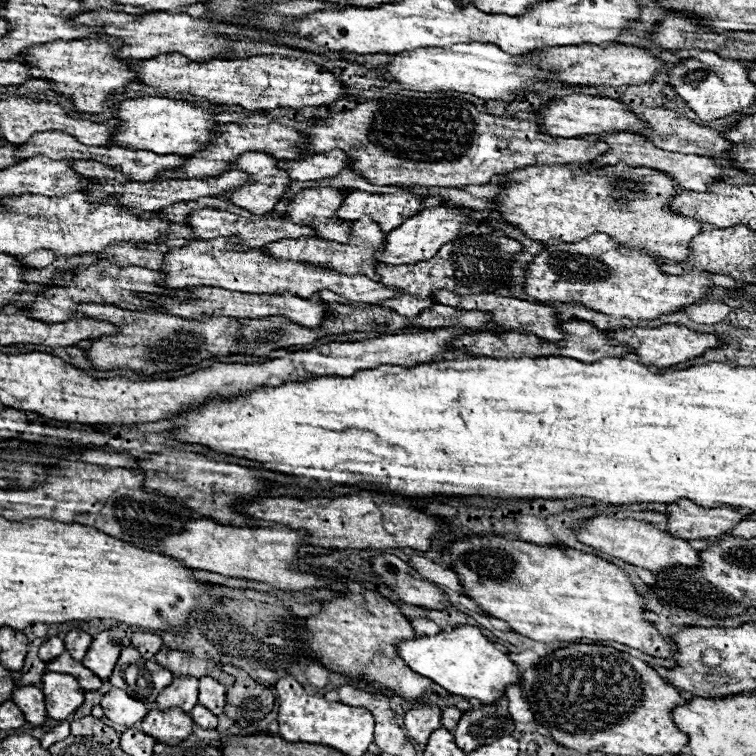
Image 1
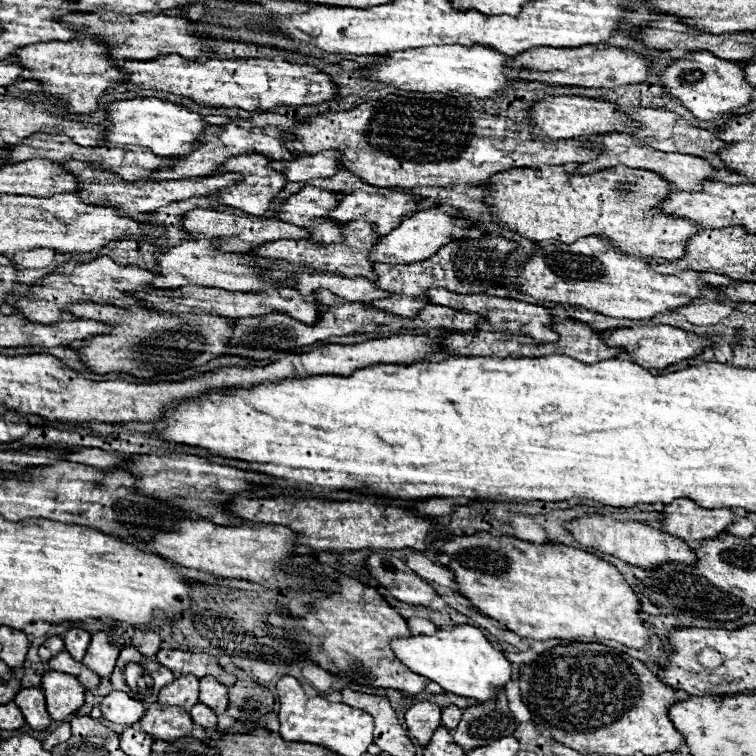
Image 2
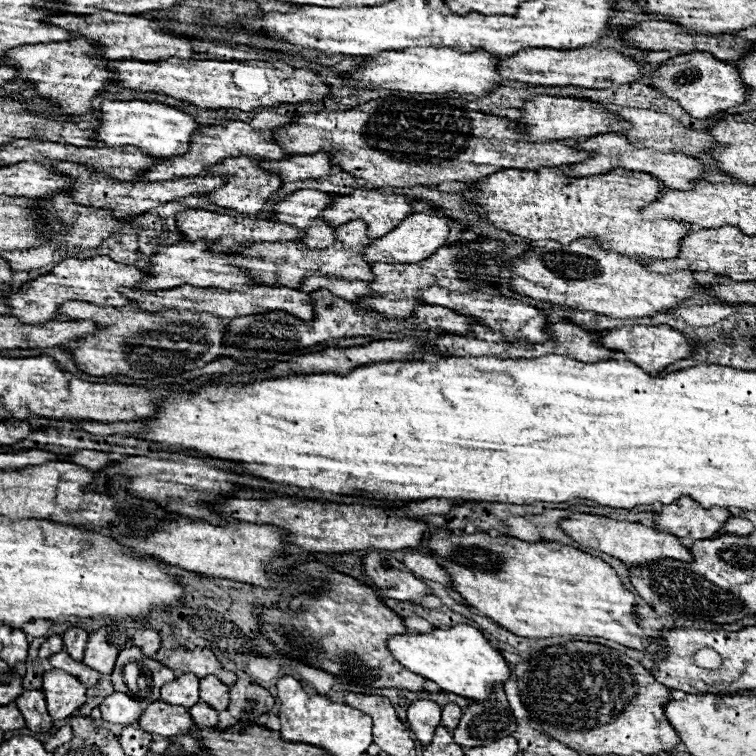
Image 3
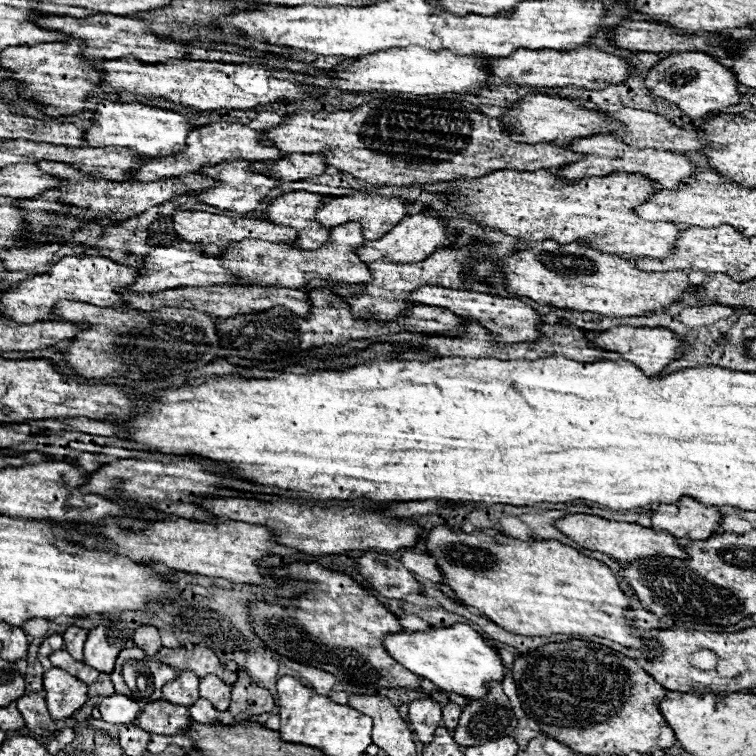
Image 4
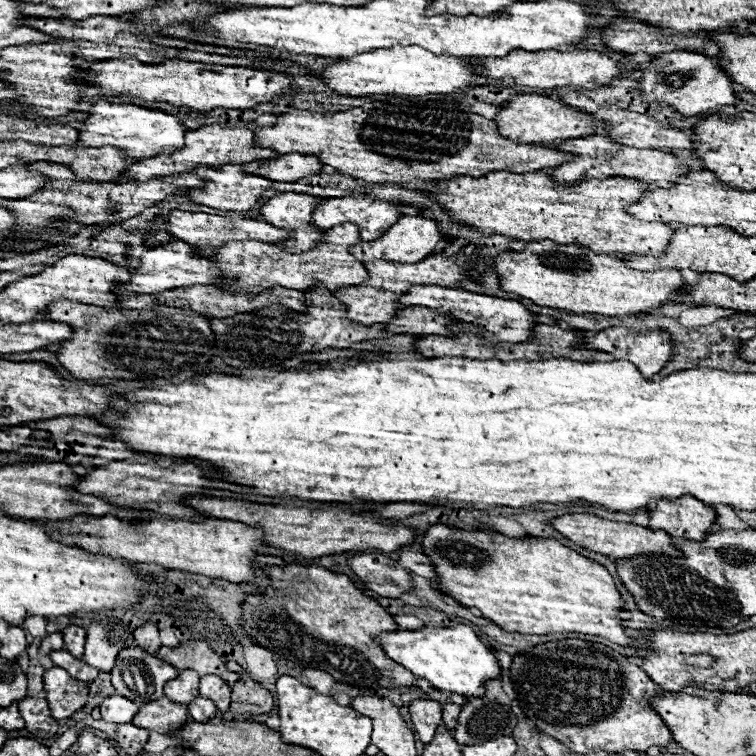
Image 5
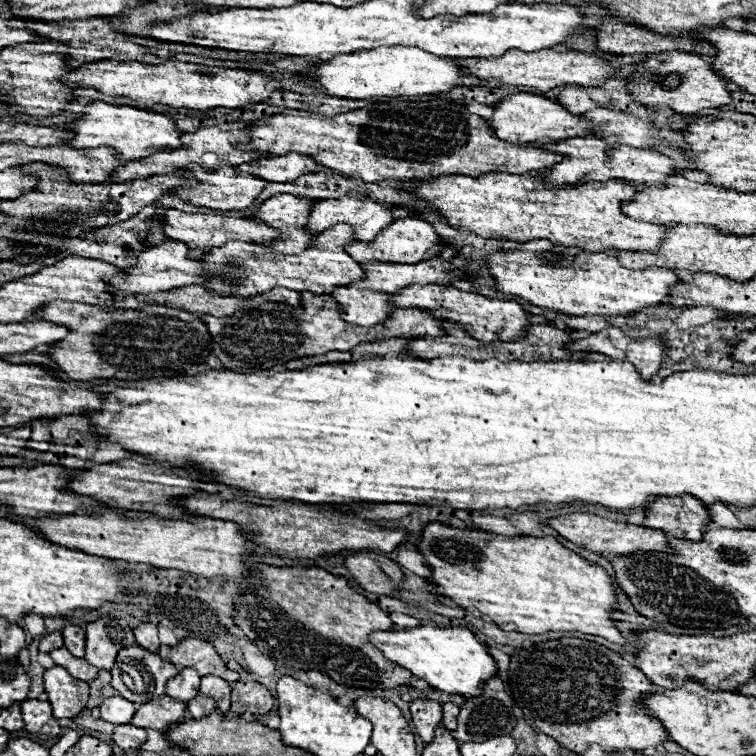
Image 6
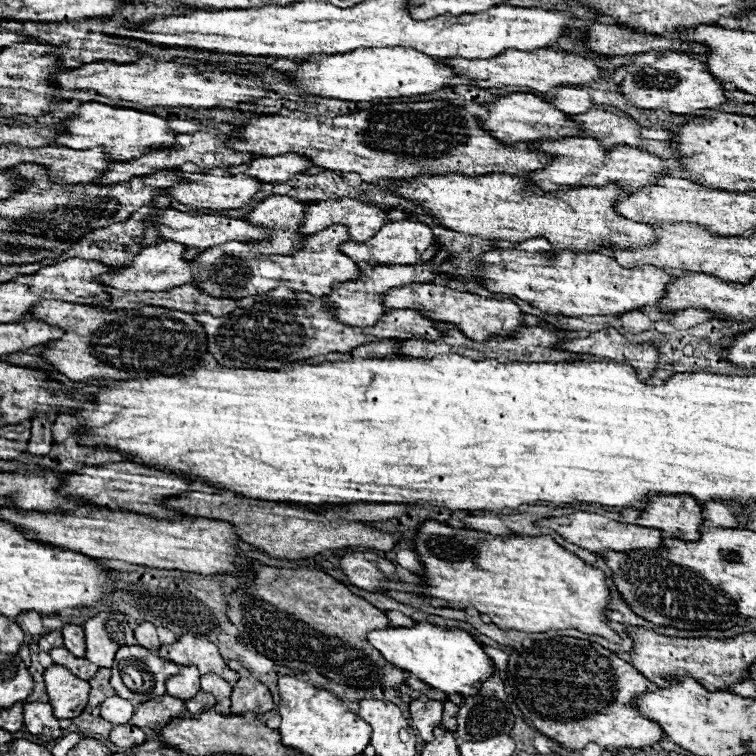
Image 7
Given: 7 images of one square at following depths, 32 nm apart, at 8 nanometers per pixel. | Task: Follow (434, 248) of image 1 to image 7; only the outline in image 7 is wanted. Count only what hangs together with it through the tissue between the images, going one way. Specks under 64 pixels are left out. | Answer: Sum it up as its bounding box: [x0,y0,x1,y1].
[342,220,434,266]

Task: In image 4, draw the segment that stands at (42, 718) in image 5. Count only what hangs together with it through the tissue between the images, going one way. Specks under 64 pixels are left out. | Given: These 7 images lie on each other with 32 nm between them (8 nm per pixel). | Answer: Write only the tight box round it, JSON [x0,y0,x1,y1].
[18,694,58,734]

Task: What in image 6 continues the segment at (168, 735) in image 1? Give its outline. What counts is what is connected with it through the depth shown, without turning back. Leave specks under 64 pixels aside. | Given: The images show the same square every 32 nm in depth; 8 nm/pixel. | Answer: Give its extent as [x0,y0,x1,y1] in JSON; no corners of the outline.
[132,696,186,732]

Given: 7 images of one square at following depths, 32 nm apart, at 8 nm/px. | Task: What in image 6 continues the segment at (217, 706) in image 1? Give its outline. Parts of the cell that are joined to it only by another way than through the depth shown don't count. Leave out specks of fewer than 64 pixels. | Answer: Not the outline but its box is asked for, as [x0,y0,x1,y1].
[200,676,230,714]

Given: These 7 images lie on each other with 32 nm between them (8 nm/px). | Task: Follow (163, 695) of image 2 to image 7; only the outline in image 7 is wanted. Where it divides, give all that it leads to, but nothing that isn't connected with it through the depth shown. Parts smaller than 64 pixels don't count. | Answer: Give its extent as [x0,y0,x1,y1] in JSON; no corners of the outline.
[166,666,200,700]

